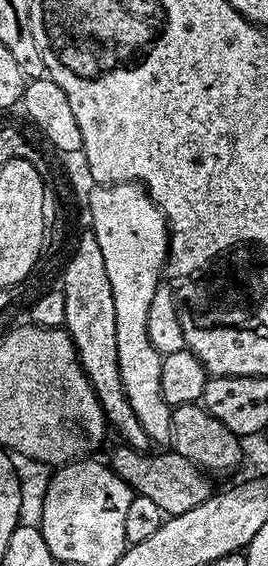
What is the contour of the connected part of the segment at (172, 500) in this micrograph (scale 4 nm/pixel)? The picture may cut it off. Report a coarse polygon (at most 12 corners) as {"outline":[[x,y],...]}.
{"outline":[[113,449],[112,471],[165,516],[214,493],[209,472],[171,449]]}

